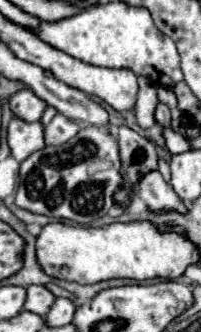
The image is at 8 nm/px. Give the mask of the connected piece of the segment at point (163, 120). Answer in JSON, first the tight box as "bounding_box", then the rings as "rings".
{"bounding_box":[155,103,171,127],"rings":[[[157,103],[157,107],[155,107],[155,121],[157,121],[161,127],[169,127],[169,123],[171,123],[171,113],[169,113],[169,107],[167,107],[167,105]]]}

